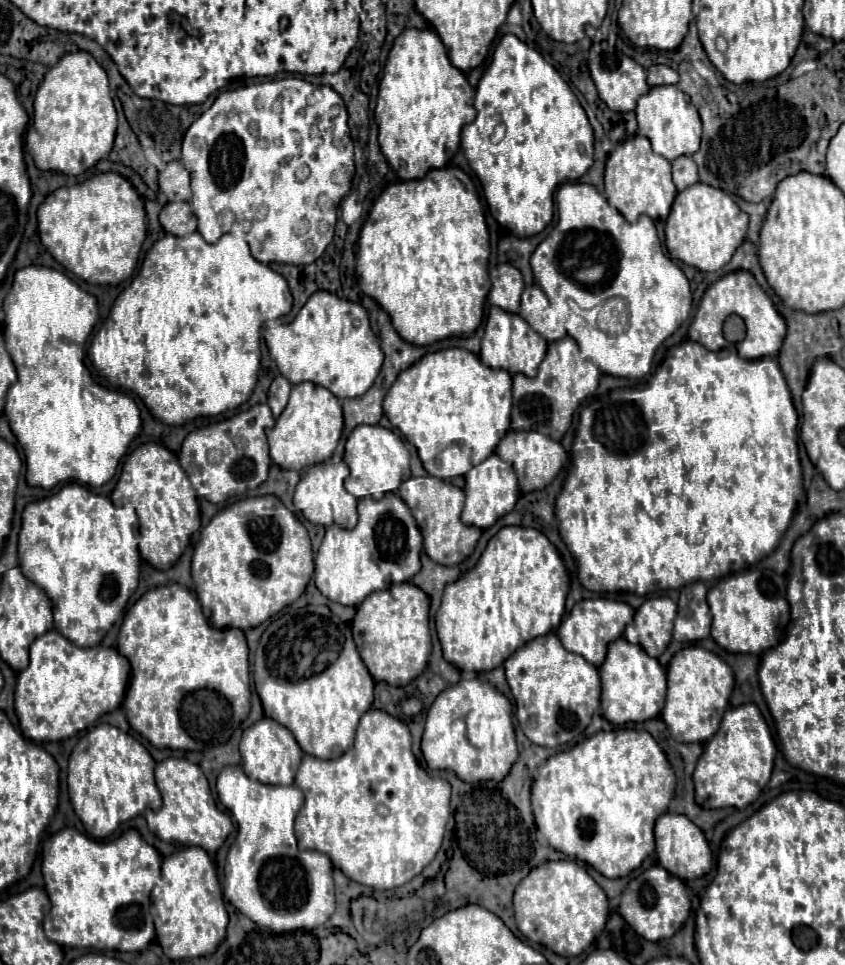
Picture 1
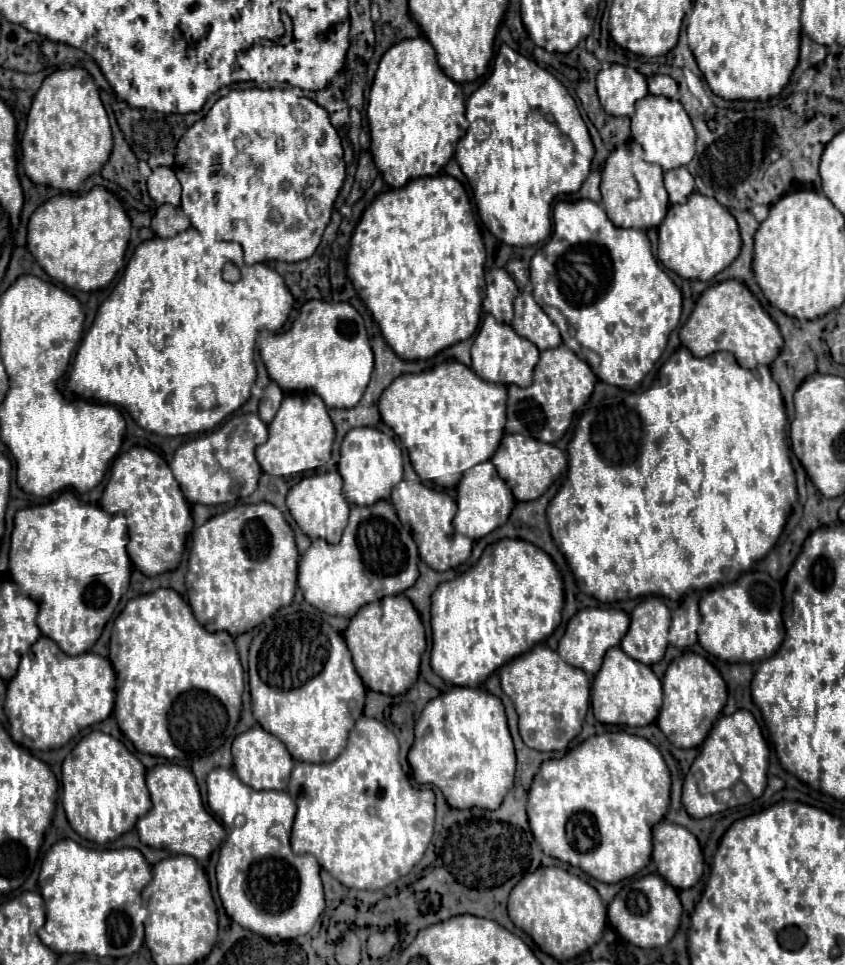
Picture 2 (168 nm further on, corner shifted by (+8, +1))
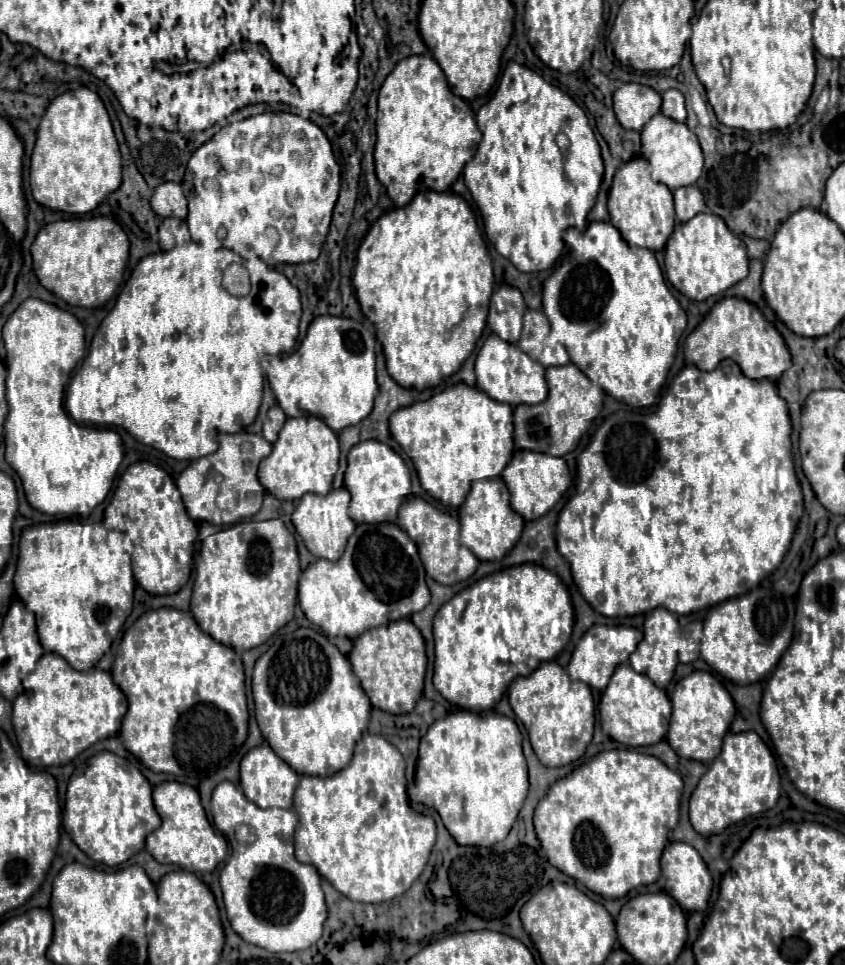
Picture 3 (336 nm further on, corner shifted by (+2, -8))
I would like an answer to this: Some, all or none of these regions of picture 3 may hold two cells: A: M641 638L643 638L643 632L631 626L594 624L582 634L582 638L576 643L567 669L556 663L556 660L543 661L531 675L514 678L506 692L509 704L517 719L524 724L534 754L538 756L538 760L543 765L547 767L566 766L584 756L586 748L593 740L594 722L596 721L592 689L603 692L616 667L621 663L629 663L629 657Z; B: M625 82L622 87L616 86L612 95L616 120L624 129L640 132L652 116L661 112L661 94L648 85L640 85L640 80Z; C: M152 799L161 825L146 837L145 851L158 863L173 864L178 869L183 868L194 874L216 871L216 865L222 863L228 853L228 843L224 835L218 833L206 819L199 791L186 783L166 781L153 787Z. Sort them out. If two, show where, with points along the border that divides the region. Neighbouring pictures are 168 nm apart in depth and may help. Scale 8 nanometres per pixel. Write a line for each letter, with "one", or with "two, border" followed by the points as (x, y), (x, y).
A: two, border (566, 669), (566, 672), (573, 679), (581, 680), (591, 689)
B: one
C: one

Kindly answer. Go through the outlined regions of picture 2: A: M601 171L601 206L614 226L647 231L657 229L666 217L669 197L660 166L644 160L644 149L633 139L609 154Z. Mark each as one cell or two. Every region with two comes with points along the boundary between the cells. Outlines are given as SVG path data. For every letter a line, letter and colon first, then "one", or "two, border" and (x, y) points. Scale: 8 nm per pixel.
A: one

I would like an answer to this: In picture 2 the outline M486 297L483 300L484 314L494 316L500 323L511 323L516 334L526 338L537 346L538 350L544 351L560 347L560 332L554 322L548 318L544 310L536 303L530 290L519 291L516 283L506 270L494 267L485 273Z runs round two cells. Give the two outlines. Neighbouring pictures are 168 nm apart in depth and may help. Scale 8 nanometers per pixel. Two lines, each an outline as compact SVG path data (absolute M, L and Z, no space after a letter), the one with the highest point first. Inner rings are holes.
M494 267L485 273L486 297L483 300L484 314L494 316L500 323L512 323L513 305L520 295L516 283L506 270Z
M530 290L521 291L515 299L513 309L511 326L518 336L534 343L540 351L560 347L562 340L558 327L536 303Z

